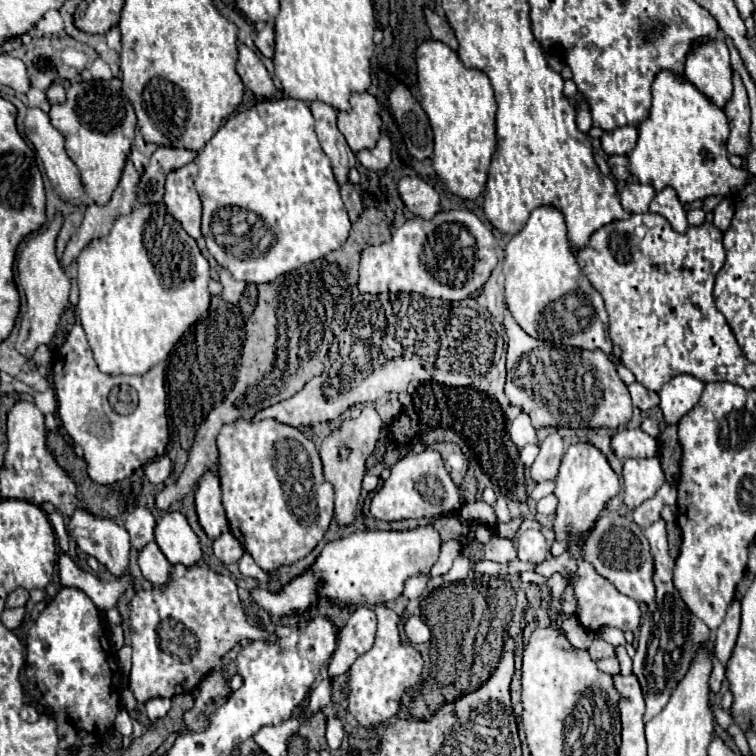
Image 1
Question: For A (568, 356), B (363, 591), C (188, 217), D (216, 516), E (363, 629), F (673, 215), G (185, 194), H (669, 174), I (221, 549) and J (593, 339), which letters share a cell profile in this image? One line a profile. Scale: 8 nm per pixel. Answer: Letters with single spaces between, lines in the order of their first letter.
A
B
C G
D
E
F
H
I
J

